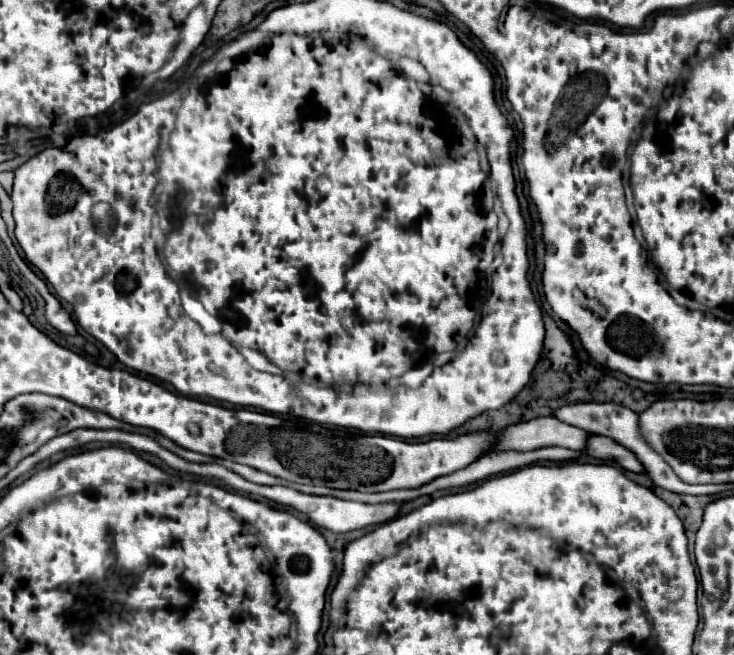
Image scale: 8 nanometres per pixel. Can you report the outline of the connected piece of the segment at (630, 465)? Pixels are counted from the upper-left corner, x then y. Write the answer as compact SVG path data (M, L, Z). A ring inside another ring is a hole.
M592 435L588 439L588 451L586 453L590 457L594 457L594 459L614 461L614 463L618 463L626 471L644 473L644 467L640 463L640 459L636 459L636 455L632 455L632 451L628 451L626 447L620 447L620 443L616 443L614 439Z

